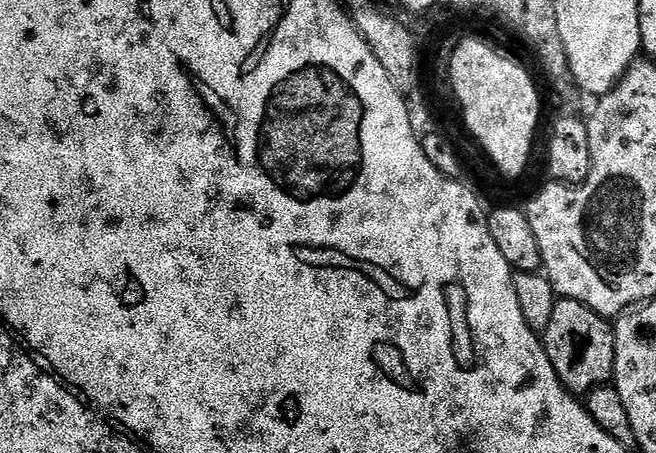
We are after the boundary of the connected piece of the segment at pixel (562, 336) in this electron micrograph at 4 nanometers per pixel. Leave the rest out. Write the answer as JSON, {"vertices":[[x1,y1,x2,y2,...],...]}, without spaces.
{"vertices":[[557,299,550,322,542,331,542,343,569,392,587,394,596,388,605,387,613,379,612,371,616,361,616,334,613,325,582,302]]}

